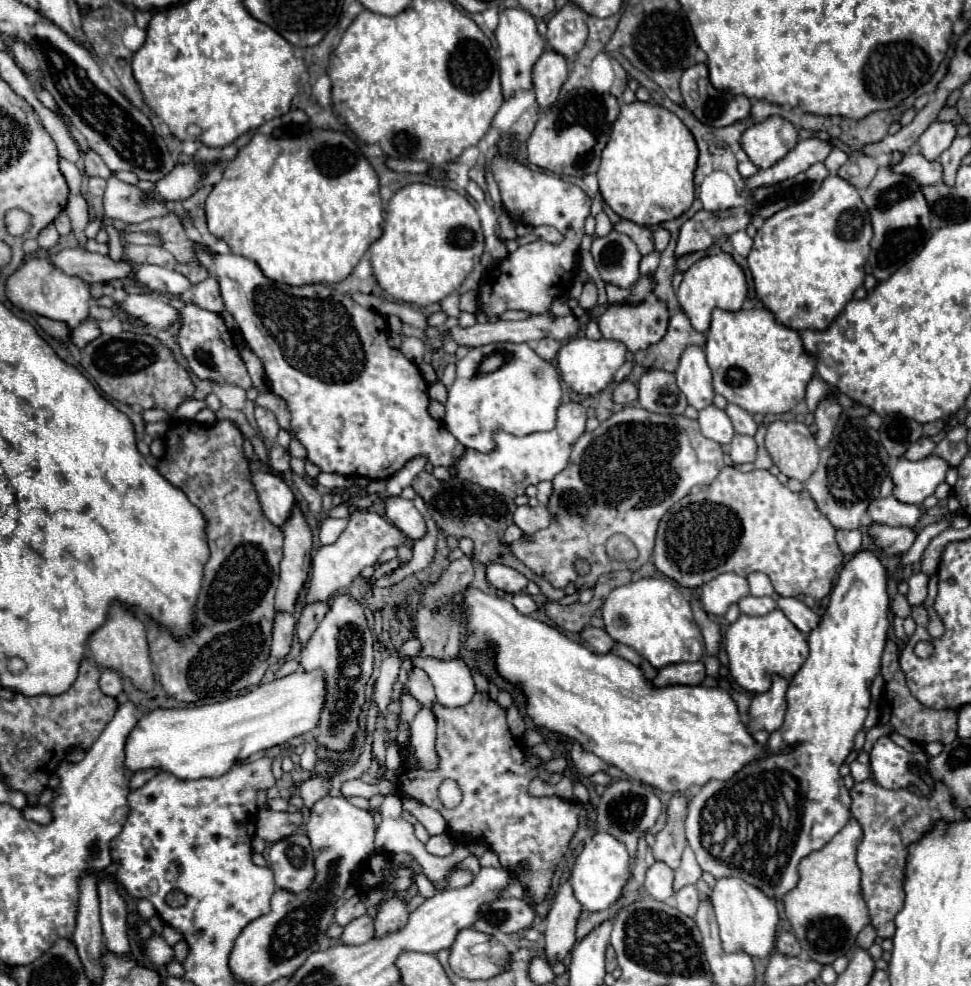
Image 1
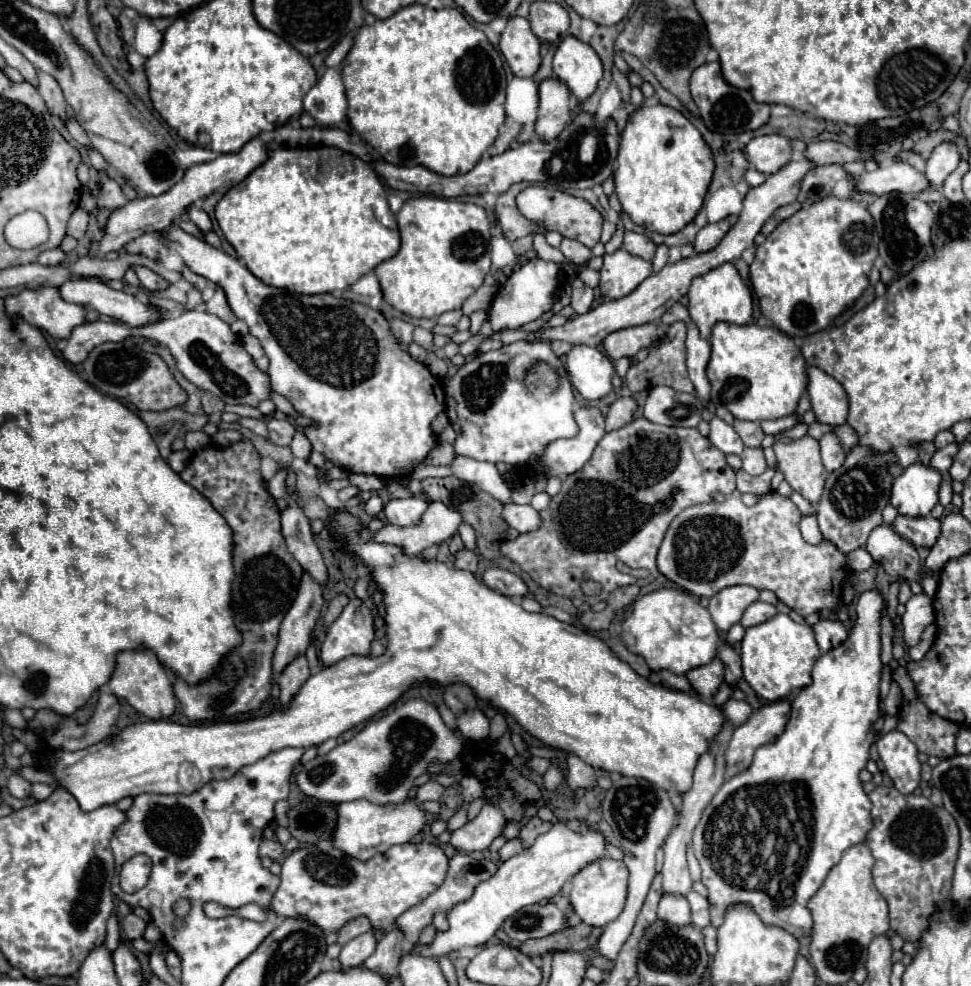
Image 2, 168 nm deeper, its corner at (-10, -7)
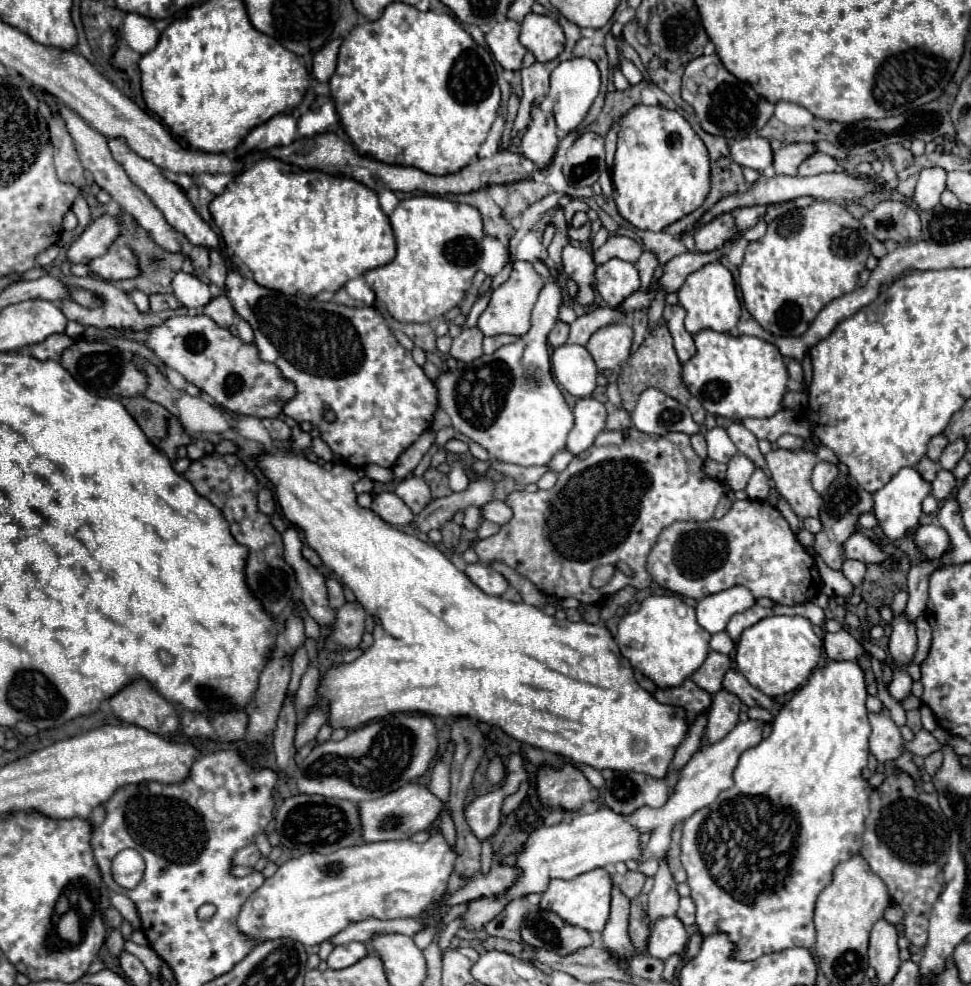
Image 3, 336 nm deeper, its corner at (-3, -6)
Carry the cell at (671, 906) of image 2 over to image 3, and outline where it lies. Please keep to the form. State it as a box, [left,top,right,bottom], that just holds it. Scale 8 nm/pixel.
[647,917,689,961]

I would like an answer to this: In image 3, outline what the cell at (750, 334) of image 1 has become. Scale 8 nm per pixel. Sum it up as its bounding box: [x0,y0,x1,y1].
[681,331,787,421]

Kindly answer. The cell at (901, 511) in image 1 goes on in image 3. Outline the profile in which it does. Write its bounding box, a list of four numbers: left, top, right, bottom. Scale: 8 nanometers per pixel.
[915,525,951,559]

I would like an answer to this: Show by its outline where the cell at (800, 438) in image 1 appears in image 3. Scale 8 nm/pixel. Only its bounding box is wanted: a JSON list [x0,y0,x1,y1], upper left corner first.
[765,449,821,517]

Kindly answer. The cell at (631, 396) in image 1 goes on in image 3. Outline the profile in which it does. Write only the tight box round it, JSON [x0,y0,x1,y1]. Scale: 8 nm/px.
[607,409,631,431]

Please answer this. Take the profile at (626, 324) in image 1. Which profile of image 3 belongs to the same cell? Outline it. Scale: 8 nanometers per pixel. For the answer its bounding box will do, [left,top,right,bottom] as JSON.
[587,323,633,371]

